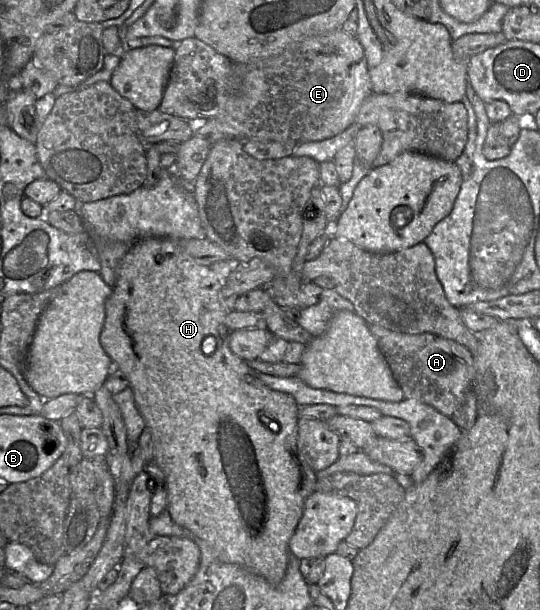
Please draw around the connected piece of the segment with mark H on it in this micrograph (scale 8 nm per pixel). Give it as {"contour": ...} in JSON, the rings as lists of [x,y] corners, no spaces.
{"contour":[[[147,237],[134,241],[121,260],[112,293],[105,302],[105,320],[100,342],[113,361],[128,378],[134,392],[135,403],[154,441],[154,461],[165,474],[167,510],[173,521],[205,540],[216,557],[224,563],[238,565],[278,585],[285,576],[289,560],[289,541],[303,515],[306,499],[316,492],[316,473],[299,455],[297,449],[299,408],[293,396],[273,390],[265,385],[248,362],[235,355],[230,348],[231,331],[226,325],[227,311],[220,302],[225,283],[215,272],[180,250],[175,240],[166,237]]]}

